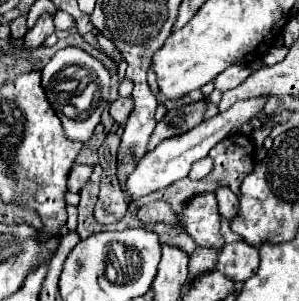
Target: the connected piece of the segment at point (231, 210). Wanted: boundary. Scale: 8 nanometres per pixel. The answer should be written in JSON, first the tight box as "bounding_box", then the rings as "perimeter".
{"bounding_box":[217,189,239,221],"perimeter":[[[217,189],[217,203],[219,203],[219,215],[225,217],[227,221],[233,221],[239,213],[239,199],[229,191],[229,189]]]}

